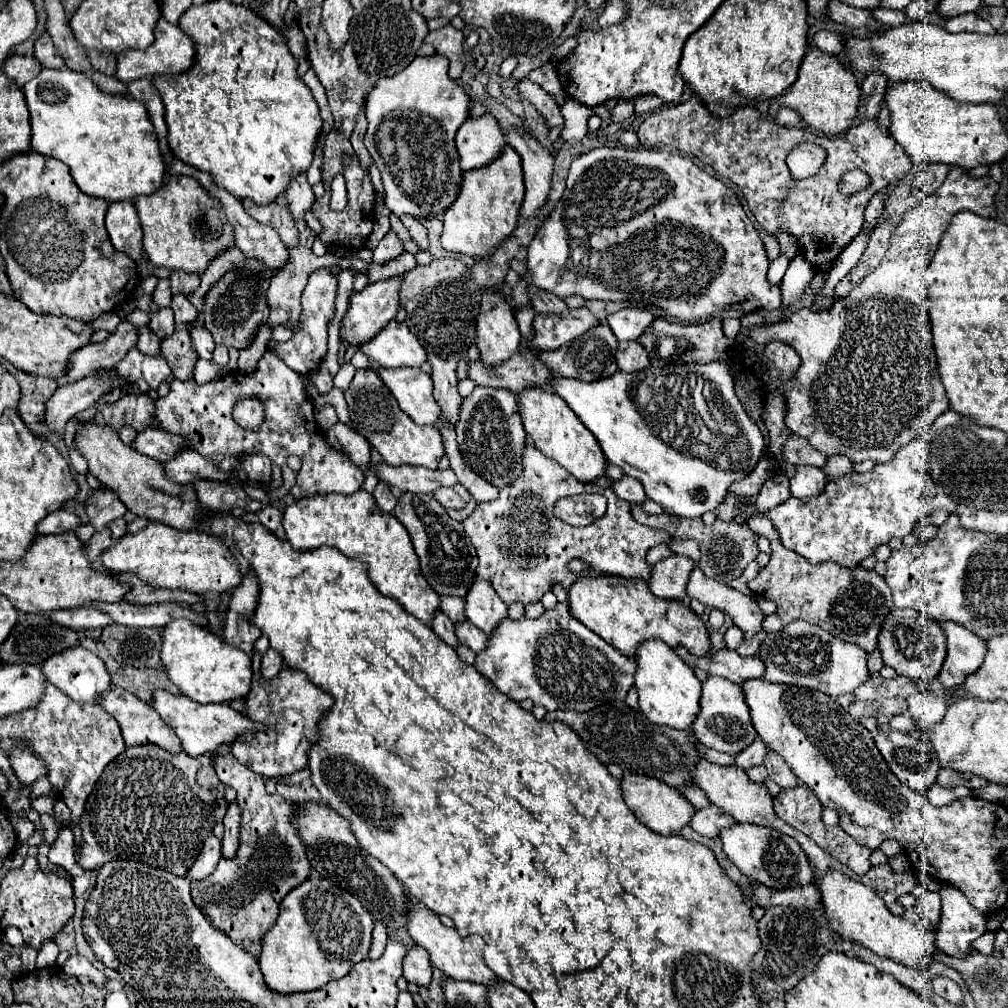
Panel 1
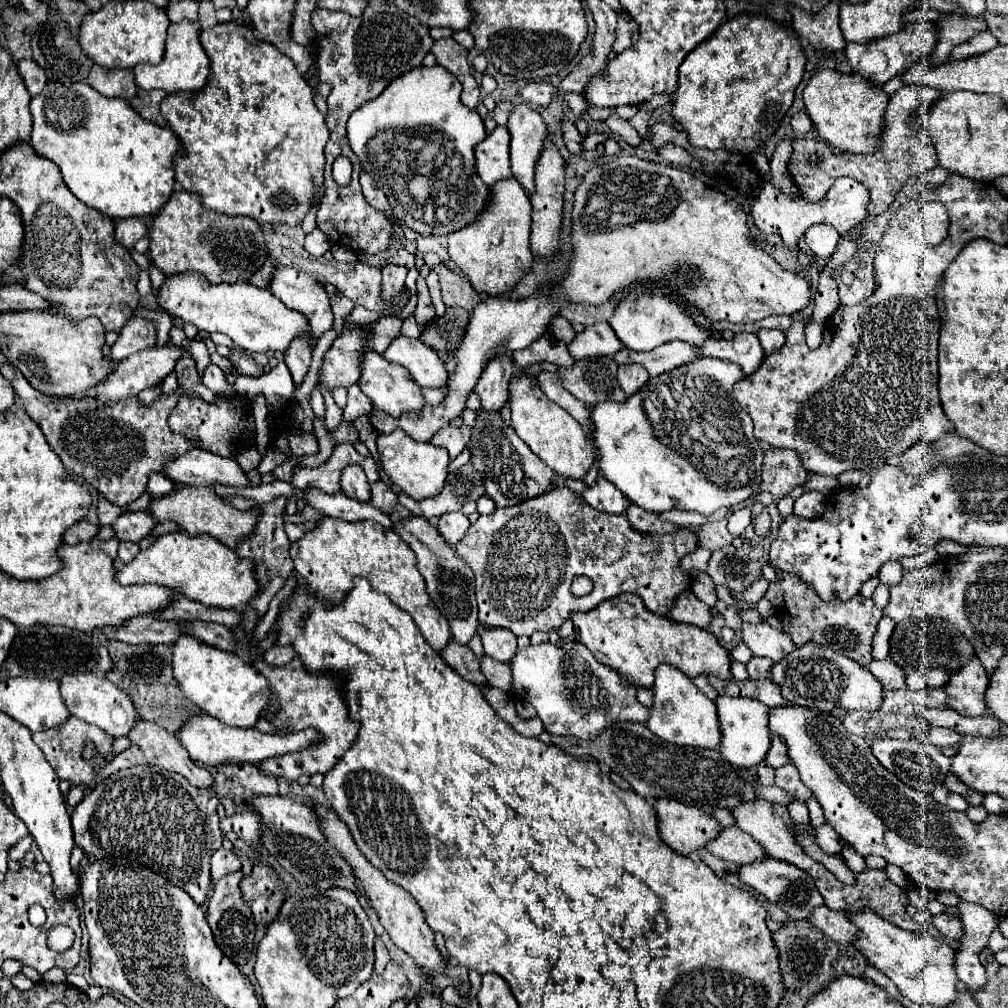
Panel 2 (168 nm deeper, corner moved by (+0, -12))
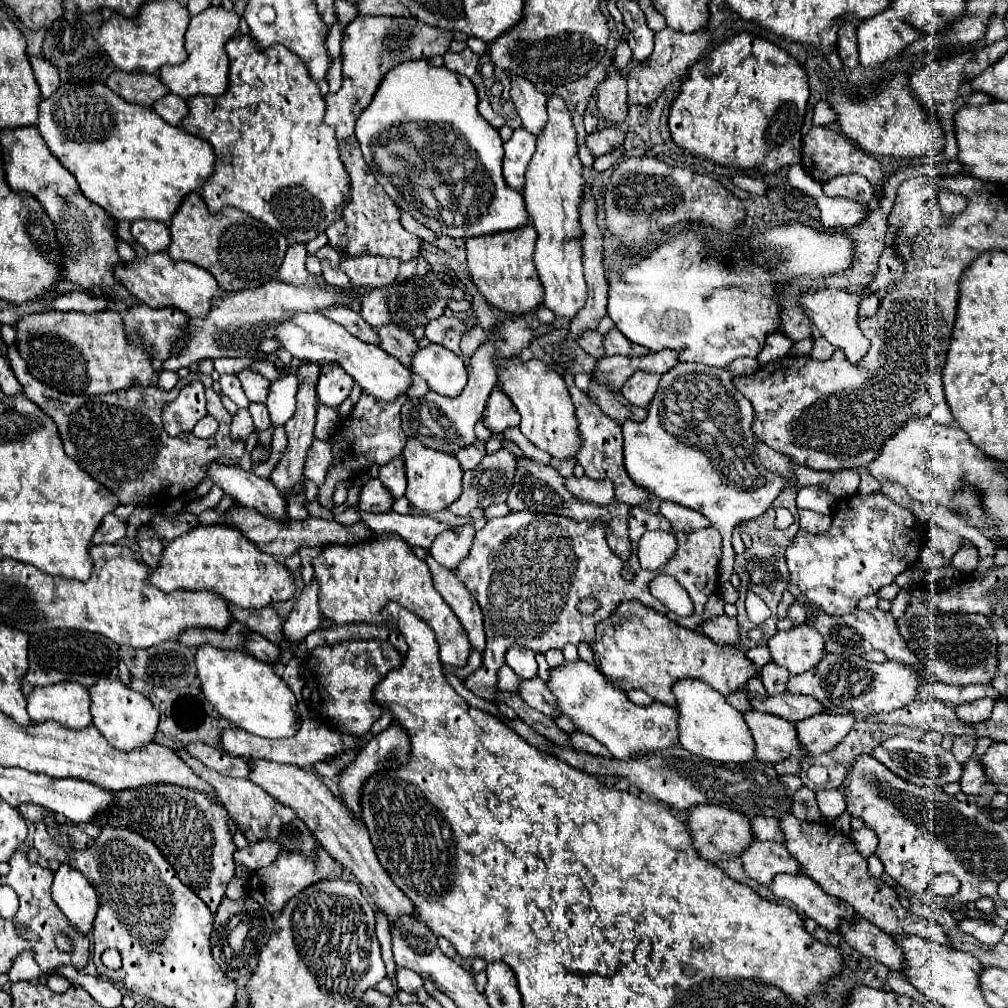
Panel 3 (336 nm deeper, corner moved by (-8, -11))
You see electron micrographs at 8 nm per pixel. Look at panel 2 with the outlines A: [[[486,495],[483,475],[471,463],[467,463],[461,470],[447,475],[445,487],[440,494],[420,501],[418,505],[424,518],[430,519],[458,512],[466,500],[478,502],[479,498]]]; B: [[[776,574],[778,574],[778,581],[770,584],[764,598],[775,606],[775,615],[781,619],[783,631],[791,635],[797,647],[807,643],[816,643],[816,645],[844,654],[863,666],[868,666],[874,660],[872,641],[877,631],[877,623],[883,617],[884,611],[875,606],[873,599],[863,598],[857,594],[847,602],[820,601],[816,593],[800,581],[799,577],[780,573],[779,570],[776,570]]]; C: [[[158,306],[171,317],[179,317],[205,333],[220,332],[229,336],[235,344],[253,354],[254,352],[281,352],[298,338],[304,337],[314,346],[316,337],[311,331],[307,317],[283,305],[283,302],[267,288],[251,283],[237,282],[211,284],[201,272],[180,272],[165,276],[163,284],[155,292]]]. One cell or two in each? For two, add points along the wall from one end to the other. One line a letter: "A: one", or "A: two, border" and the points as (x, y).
A: one
B: one
C: one

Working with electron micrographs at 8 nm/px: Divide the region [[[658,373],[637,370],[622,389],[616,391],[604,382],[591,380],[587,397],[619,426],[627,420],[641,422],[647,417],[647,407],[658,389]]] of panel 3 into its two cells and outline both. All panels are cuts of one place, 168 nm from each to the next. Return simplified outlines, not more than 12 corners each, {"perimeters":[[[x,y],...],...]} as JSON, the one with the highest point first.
{"perimeters":[[[637,370],[619,390],[647,408],[658,389],[658,373]],[[592,379],[587,397],[619,426],[641,422],[646,408]]]}

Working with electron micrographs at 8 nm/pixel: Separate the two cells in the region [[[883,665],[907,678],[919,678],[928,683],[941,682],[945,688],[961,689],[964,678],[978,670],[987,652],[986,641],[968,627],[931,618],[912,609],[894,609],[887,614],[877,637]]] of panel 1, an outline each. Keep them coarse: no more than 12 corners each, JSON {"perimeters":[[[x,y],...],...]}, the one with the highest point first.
{"perimeters":[[[894,607],[877,640],[884,666],[935,682],[946,655],[937,619]],[[940,620],[946,655],[935,682],[961,689],[983,664],[986,641]]]}

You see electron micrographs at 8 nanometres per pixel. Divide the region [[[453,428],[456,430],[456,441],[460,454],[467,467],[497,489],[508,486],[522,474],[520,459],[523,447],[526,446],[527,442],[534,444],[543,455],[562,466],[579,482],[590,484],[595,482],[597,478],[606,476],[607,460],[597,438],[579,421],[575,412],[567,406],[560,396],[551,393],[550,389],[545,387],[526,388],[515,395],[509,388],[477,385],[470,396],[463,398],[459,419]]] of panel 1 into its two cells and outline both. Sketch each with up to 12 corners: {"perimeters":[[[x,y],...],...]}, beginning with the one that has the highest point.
{"perimeters":[[[477,385],[453,428],[477,476],[502,489],[522,474],[518,395]],[[518,393],[526,441],[590,484],[607,460],[566,402]]]}

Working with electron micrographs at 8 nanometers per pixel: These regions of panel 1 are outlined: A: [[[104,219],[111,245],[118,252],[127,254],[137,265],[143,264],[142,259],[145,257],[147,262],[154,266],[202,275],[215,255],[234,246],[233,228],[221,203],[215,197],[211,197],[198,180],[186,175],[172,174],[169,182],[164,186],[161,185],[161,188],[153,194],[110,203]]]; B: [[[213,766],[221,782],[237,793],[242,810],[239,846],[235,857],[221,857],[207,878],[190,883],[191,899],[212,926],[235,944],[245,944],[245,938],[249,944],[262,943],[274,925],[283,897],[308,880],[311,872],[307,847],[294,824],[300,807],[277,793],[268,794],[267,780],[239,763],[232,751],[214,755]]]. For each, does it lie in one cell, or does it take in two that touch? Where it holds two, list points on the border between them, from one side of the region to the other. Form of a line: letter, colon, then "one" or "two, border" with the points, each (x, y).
A: two, border (133, 200), (141, 227), (141, 249), (145, 256)
B: one

